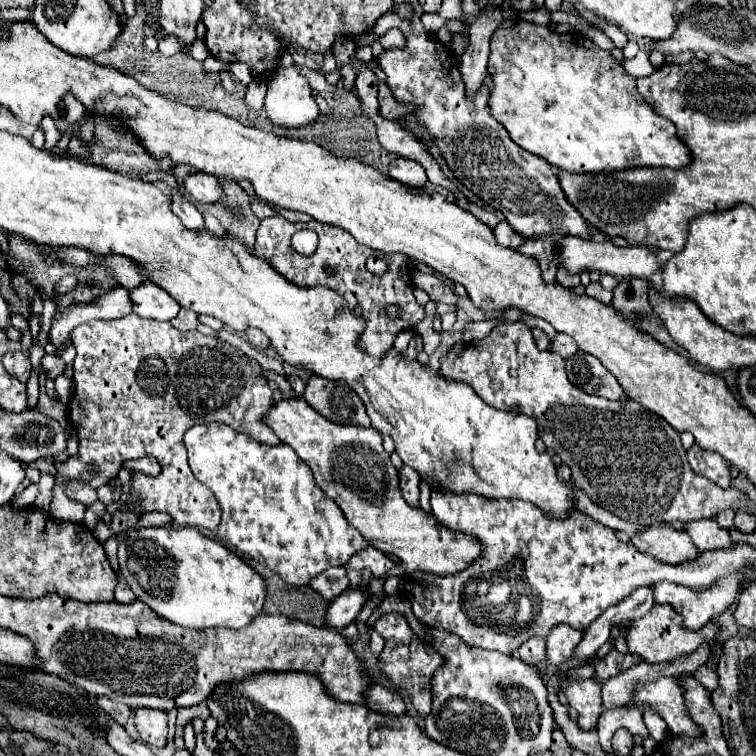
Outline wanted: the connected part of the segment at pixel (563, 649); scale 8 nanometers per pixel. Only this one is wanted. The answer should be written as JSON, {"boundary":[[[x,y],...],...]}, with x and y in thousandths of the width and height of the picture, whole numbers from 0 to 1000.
{"boundary":[[[738,825],[728,833],[722,844],[722,876],[725,881],[746,881],[770,847],[770,836],[754,831],[751,825]]]}

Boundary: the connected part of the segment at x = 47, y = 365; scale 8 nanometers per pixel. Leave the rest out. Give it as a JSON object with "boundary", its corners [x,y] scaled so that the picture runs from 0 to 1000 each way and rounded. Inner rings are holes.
{"boundary":[[[58,468],[53,479],[53,492],[58,492],[61,500],[71,505],[85,492],[85,479],[79,476],[77,468]]]}

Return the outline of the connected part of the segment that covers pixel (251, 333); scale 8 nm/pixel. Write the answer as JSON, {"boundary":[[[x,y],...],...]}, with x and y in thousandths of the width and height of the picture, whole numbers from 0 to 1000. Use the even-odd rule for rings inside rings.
{"boundary":[[[328,434],[328,439],[323,439],[323,442],[333,458],[341,458],[341,460],[354,458],[354,444],[349,444],[349,439],[344,439],[341,434]]]}

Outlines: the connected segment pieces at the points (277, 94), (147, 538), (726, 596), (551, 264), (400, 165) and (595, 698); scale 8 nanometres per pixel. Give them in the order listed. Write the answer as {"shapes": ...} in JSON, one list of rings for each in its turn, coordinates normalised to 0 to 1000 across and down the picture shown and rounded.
{"shapes":[[[[392,87],[368,90],[360,106],[354,106],[352,151],[362,167],[399,169],[421,159],[423,146],[410,124],[407,106]]],[[[183,698],[156,709],[159,762],[209,815],[228,825],[270,831],[323,831],[347,807],[349,767],[310,730],[254,698]]],[[[974,762],[952,767],[931,783],[915,783],[913,778],[892,770],[862,772],[865,796],[892,802],[905,815],[905,828],[913,833],[929,831],[937,820],[958,810],[958,804],[963,804],[974,791],[976,778],[979,767]]],[[[706,315],[693,317],[693,323],[683,328],[683,333],[698,336],[714,347],[720,373],[735,373],[738,349],[733,347],[733,333],[728,333],[728,331],[733,331],[733,320],[717,320],[717,317],[706,317]]],[[[521,209],[513,222],[513,233],[548,249],[558,249],[563,243],[563,225],[540,209]]],[[[741,899],[741,907],[749,915],[749,923],[754,934],[765,942],[765,958],[767,966],[786,966],[791,958],[791,950],[796,944],[796,921],[794,921],[794,902],[780,899]]]]}

